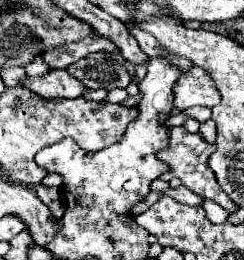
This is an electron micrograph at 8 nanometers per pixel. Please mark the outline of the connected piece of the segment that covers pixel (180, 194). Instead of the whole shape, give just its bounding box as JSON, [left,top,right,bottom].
[167,186,203,206]

